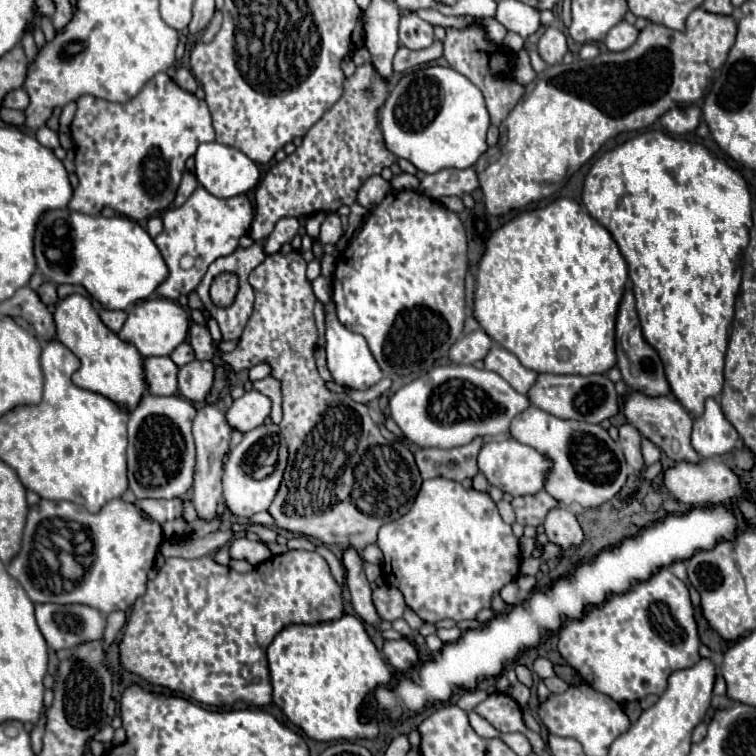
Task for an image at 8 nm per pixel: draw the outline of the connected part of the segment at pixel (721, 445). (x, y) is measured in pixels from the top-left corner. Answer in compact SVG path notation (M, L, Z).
M709 398L705 402L705 412L693 422L691 446L697 450L699 456L723 456L735 448L739 434L733 424L723 416L719 404Z

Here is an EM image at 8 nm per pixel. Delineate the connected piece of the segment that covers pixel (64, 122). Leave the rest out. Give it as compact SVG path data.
M75 101L67 104L61 112L59 117L59 131L62 133L70 133L70 125L74 118L77 109L77 104Z

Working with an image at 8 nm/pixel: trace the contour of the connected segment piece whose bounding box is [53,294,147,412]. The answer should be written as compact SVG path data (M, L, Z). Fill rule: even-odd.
M71 294L59 300L53 312L53 320L55 320L57 340L63 342L81 362L79 370L73 374L73 384L103 394L131 412L139 404L147 388L145 372L143 372L143 356L135 350L135 346L131 342L121 340L115 332L111 332L101 322L91 302L81 294Z

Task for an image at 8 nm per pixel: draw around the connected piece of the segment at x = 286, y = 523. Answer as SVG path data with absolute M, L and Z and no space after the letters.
M293 250L289 254L277 252L267 256L267 260L251 272L249 282L255 290L253 314L243 330L239 346L221 358L237 372L247 370L259 362L269 362L273 368L271 376L275 376L283 388L283 420L279 426L289 446L289 462L277 496L269 506L269 514L273 516L275 526L317 538L323 544L339 544L343 548L355 546L359 552L363 552L367 544L375 542L379 526L401 518L413 506L421 486L421 476L411 450L401 442L385 440L379 434L377 424L371 420L365 404L357 404L347 394L335 394L325 388L313 358L319 334L313 316L315 294L305 276L305 270L307 262L303 260L301 252Z

